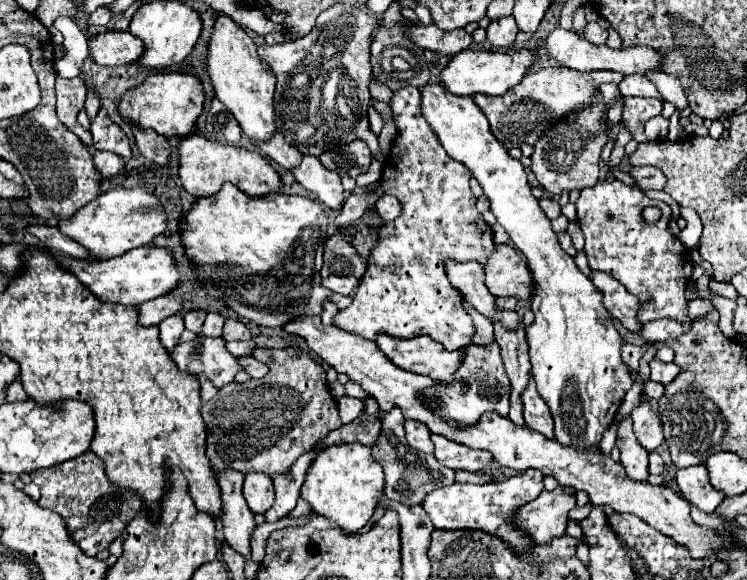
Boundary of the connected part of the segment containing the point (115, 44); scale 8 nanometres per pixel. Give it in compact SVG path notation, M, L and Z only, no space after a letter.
M106 31L98 35L88 35L90 55L98 65L118 67L138 61L142 55L142 41L128 31Z

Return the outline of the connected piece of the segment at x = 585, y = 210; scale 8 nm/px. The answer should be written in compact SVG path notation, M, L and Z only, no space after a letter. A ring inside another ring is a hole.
M622 181L598 183L596 187L588 187L580 191L576 201L578 223L586 237L584 253L588 257L590 269L612 273L632 295L641 301L638 320L641 323L657 319L678 319L688 329L688 301L686 301L686 285L692 275L692 259L686 247L668 233L670 205L664 201L654 201L646 197L638 187L630 187ZM654 205L660 207L660 221L648 225L640 219L644 207Z

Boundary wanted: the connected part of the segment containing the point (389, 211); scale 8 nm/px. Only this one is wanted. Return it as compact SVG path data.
M380 197L376 201L376 211L380 213L380 217L384 221L392 221L392 219L396 219L400 215L402 207L400 207L400 201L396 197Z

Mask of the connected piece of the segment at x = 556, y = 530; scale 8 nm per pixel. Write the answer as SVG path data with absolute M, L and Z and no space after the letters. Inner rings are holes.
M562 487L554 491L542 491L534 501L514 511L512 523L516 529L528 535L532 543L544 545L554 537L562 537L566 533L566 515L574 505L576 497L562 491Z

